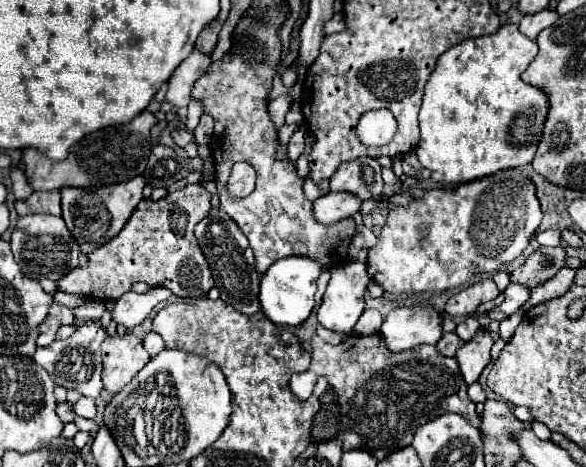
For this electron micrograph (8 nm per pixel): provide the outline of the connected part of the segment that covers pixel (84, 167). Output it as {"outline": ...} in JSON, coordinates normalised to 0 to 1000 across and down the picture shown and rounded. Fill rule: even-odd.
{"outline":[[[242,238],[218,263],[181,272],[147,289],[119,319],[119,332],[109,345],[89,345],[61,319],[41,319],[38,340],[44,349],[44,379],[51,396],[65,409],[96,409],[102,400],[174,400],[188,392],[222,388],[242,375],[242,366],[249,362],[259,319],[256,281],[263,268],[263,246],[256,238]]]}

